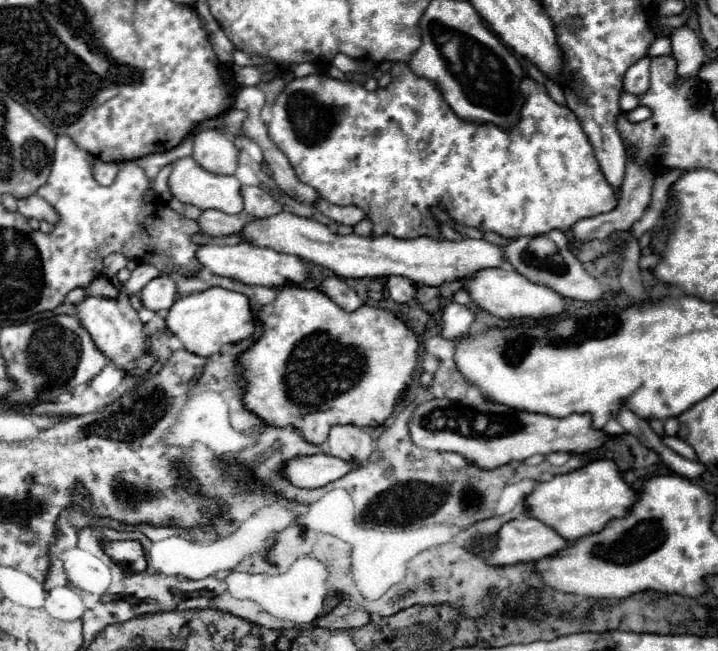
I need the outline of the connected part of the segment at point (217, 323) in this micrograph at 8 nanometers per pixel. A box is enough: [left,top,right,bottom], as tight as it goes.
[165,288,255,358]

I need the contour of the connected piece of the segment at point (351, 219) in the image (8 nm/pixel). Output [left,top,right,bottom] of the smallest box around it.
[315,198,365,226]

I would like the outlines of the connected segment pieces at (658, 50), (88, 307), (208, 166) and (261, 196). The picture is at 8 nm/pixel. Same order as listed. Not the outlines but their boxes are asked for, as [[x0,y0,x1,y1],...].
[[649,38,671,56],[77,292,155,376],[193,130,239,174],[241,186,283,218]]

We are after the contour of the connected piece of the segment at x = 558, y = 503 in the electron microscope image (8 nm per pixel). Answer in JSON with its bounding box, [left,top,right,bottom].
[525,460,637,542]

